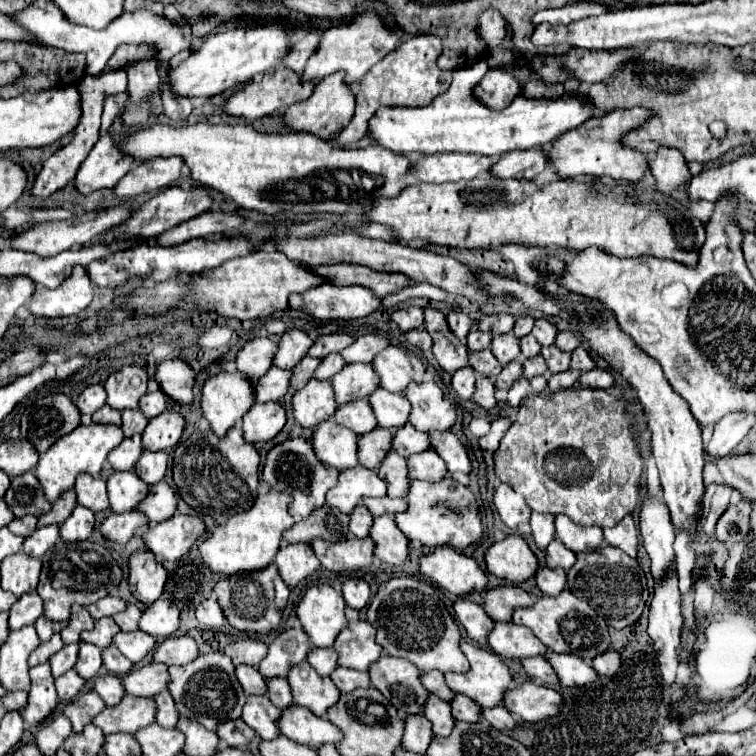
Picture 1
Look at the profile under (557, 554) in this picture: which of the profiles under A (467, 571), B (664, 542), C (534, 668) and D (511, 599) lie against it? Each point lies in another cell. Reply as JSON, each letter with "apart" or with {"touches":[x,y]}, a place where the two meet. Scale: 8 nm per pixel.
{"A":"apart","B":"apart","C":"apart","D":"apart"}

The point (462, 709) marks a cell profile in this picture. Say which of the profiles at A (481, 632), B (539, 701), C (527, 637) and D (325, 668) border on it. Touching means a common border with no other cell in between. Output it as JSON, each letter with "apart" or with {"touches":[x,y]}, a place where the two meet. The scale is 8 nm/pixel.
{"A":"apart","B":"apart","C":"apart","D":"apart"}

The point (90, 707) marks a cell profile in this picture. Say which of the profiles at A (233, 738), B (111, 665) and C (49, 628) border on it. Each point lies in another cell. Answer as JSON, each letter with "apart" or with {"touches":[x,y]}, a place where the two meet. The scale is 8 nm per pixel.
{"A":"apart","B":"apart","C":"apart"}

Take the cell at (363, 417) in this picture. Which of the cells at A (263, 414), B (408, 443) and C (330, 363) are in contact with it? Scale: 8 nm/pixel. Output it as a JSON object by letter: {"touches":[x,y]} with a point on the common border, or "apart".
{"A":"apart","B":"apart","C":"apart"}

